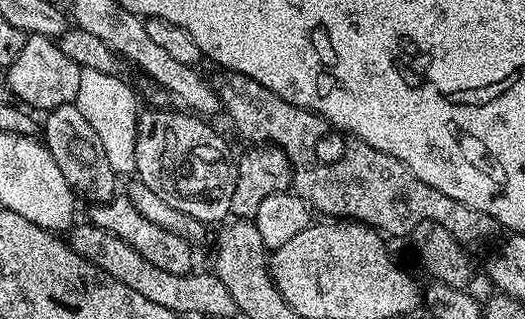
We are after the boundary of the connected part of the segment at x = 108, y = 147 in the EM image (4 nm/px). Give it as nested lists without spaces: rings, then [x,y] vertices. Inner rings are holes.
[[[81,70],[81,84],[77,87],[74,104],[85,119],[89,120],[89,125],[94,132],[97,132],[115,175],[129,174],[131,176],[135,174],[141,105],[139,106],[138,100],[135,99],[134,92],[121,79],[122,77],[116,74]]]

